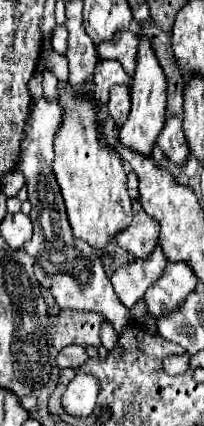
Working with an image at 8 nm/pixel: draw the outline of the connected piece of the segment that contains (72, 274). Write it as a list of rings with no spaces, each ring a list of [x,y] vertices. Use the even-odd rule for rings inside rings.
[[[34,99],[34,107],[30,109],[30,117],[24,127],[24,141],[20,151],[20,163],[16,165],[24,177],[28,187],[28,201],[32,203],[30,219],[34,223],[34,237],[24,245],[24,251],[36,259],[34,273],[42,287],[50,289],[56,303],[66,309],[84,309],[102,313],[112,325],[116,335],[122,335],[126,327],[132,323],[130,311],[118,301],[110,279],[102,269],[102,261],[84,241],[76,241],[72,235],[72,227],[66,217],[64,199],[60,195],[60,187],[54,179],[52,161],[54,161],[54,135],[60,129],[64,109],[58,99]]]

